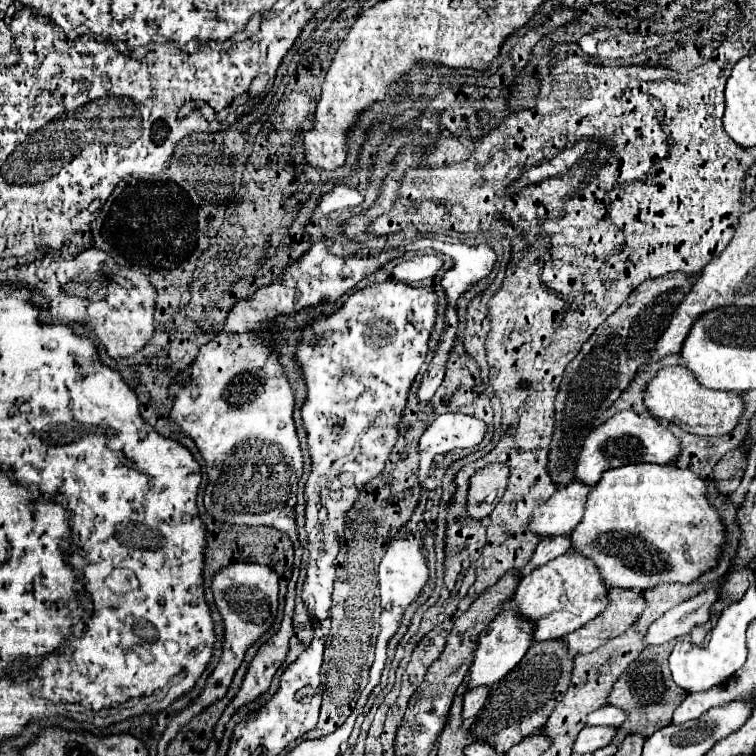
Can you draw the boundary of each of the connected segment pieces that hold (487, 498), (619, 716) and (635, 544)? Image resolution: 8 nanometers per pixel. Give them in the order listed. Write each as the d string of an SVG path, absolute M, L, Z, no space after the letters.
M488 464L476 474L472 474L468 486L468 498L466 498L468 516L476 520L490 516L490 512L504 496L506 480L508 480L506 464Z
M606 704L586 716L586 726L618 726L624 720L626 720L626 714L620 708Z
M626 464L602 472L598 484L592 486L584 516L570 532L570 546L576 554L586 556L600 572L608 588L646 590L662 582L690 584L700 574L716 566L716 554L724 540L724 526L706 500L706 484L690 470L680 470L672 464Z

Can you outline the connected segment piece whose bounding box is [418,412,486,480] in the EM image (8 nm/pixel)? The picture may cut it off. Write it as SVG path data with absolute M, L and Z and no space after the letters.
M458 412L440 414L420 436L418 478L426 480L430 476L428 468L432 466L432 458L436 454L444 454L454 448L472 448L484 438L484 432L486 424L478 418Z

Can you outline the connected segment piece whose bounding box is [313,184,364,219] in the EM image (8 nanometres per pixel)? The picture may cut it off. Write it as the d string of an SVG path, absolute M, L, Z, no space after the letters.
M334 184L334 188L328 194L322 194L322 200L318 202L313 213L313 219L329 216L332 212L346 210L350 206L358 206L364 200L364 196L348 186L348 184Z

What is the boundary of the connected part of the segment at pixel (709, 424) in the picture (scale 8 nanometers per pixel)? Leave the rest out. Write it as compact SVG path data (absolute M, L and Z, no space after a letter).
M684 366L660 368L644 390L644 404L654 418L668 420L670 424L680 426L682 430L700 436L728 434L742 414L742 400L736 392L714 392L702 388L700 384L696 384L694 376Z

